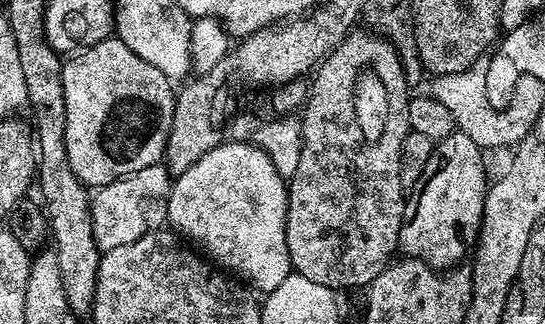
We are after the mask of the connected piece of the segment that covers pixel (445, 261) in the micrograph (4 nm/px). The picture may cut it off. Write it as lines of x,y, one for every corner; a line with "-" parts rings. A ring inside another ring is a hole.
458,130
438,141
429,158
425,162
425,170
421,170
421,178
409,189
403,205
403,225
399,231
399,248
408,257
424,260
436,270
451,270
460,263
463,255
472,251
480,234
480,225
483,222
483,203
486,200
489,187
487,172
483,169
484,149
480,148
473,138

